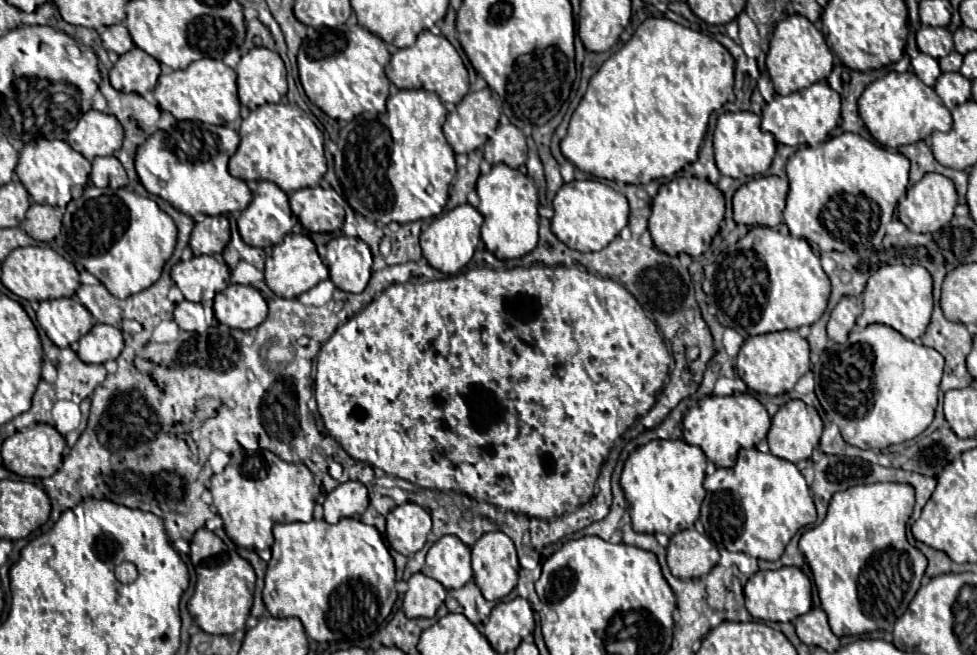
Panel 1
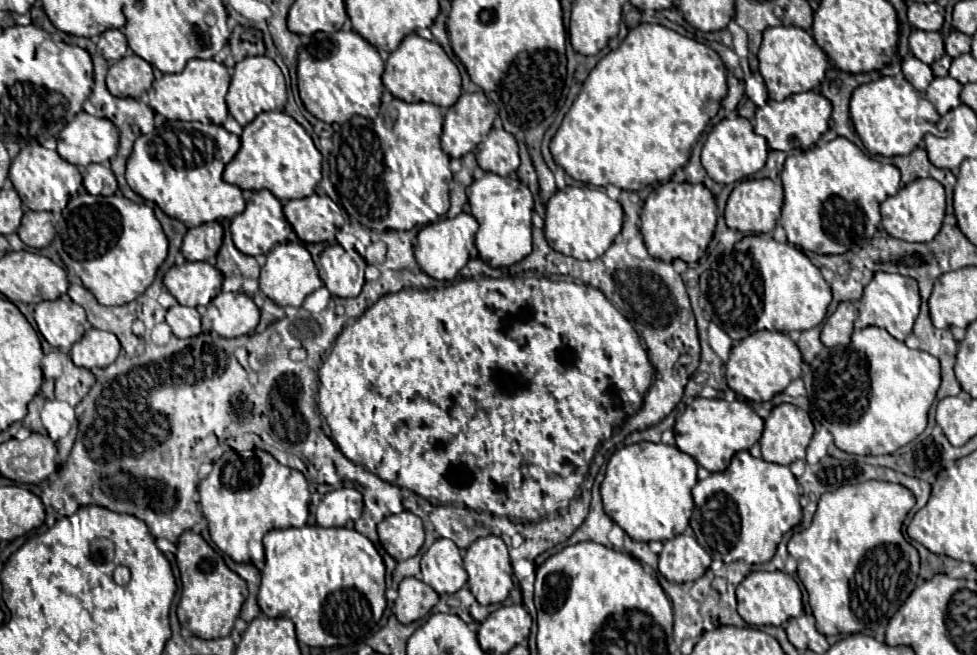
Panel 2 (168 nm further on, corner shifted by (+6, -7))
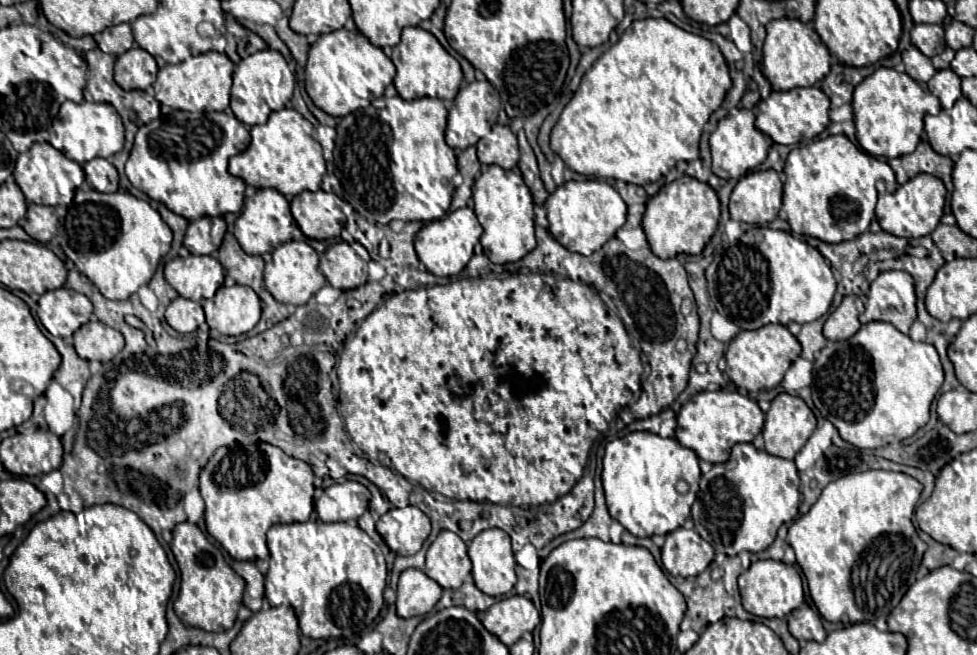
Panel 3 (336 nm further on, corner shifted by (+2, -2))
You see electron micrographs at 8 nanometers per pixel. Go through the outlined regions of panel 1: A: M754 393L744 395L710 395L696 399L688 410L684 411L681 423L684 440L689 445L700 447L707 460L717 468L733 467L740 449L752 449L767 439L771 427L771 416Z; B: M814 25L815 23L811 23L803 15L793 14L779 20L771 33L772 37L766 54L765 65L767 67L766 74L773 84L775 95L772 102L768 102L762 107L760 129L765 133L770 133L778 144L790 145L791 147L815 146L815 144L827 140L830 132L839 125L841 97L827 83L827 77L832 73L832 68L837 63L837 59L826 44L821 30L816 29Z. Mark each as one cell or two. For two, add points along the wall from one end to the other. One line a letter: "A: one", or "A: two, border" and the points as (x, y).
A: one
B: two, border (826, 82), (814, 82), (784, 95), (775, 94)

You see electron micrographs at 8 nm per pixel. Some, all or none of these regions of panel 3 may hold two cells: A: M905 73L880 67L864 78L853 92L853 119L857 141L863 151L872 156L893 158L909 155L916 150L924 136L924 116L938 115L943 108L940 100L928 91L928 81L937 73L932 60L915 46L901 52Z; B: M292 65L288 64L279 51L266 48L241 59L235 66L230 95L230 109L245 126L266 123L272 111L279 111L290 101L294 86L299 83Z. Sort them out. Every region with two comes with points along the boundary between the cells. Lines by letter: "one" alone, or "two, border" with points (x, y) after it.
A: two, border (905, 73), (909, 74), (919, 84), (925, 86)
B: one

